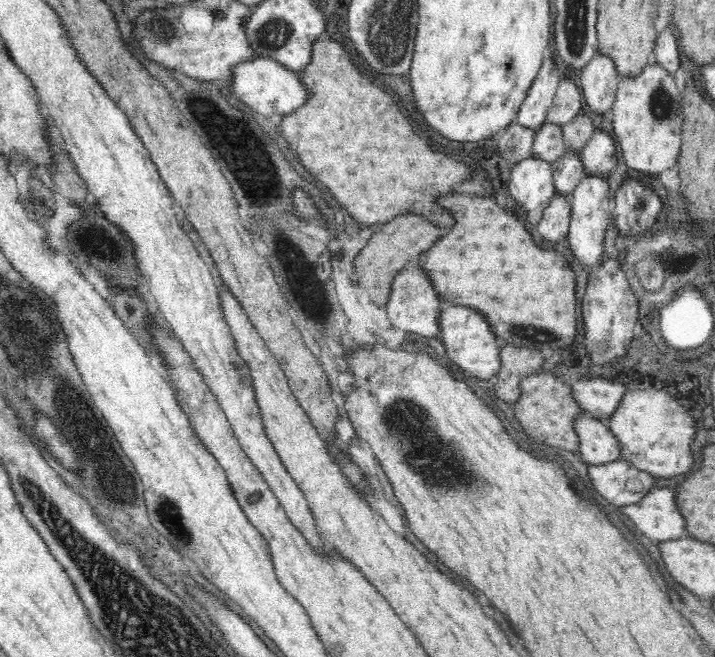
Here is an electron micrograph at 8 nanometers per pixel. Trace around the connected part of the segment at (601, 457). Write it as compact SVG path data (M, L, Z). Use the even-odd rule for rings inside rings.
M583 413L574 425L580 437L579 451L587 464L610 464L622 458L620 440L609 430L608 422Z

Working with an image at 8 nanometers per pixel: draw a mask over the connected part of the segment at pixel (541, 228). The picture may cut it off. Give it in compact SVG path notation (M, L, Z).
M555 192L544 208L538 223L538 232L544 240L550 240L550 244L560 240L568 234L570 218L572 216L571 196Z

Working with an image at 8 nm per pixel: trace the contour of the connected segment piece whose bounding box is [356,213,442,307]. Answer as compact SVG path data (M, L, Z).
M408 213L404 216L396 216L394 220L377 227L376 233L368 242L368 246L362 250L360 258L356 260L358 266L358 276L360 276L360 286L370 290L372 302L378 306L383 306L389 302L392 295L392 282L398 274L408 267L412 260L421 253L428 252L438 240L442 232L430 220L424 220L424 216Z

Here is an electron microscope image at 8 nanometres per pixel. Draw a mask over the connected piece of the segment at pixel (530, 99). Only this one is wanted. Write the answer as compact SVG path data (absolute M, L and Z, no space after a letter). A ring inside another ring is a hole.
M546 54L538 75L518 111L517 122L532 128L534 132L542 126L547 120L548 109L554 102L561 80L560 72L557 58L553 54Z

